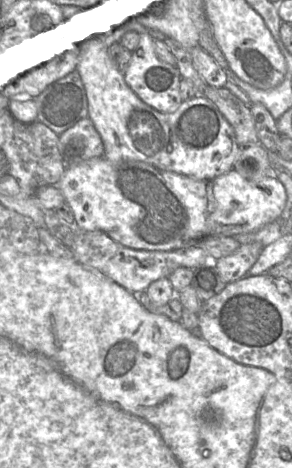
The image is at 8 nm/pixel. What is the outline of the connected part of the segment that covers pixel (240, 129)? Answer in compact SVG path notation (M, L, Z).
M208 84L203 96L217 106L232 126L239 146L259 143L250 103L245 103L225 87L211 87Z

